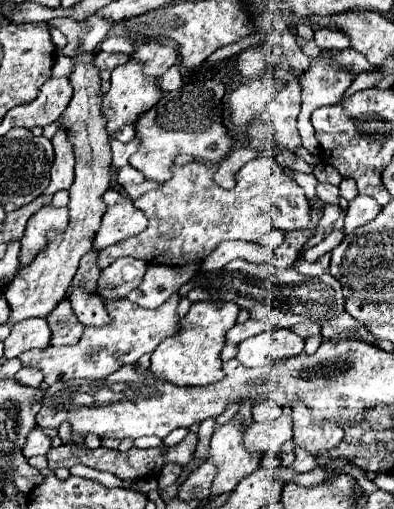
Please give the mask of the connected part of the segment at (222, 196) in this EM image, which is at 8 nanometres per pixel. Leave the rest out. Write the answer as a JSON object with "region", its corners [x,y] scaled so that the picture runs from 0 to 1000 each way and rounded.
{"region":[[[662,303],[602,338],[596,369],[571,373],[541,354],[551,326],[505,314],[464,326],[444,322],[434,330],[434,354],[353,385],[338,399],[378,424],[378,444],[358,460],[256,491],[251,523],[272,527],[312,503],[353,507],[378,519],[470,523],[475,515],[520,511],[566,472],[657,475],[688,448],[728,456],[784,448],[789,409],[774,377],[723,334],[728,330],[713,326],[693,303]]]}

